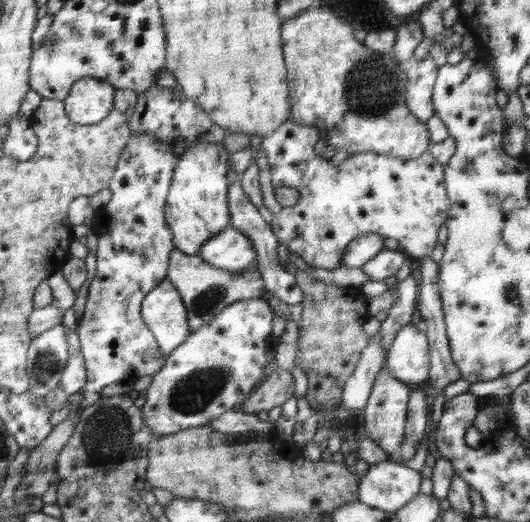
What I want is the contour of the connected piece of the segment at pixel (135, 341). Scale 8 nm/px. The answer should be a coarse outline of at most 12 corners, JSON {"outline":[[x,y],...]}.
{"outline":[[132,134],[76,332],[77,414],[165,364],[141,306],[176,249],[180,156]]}

